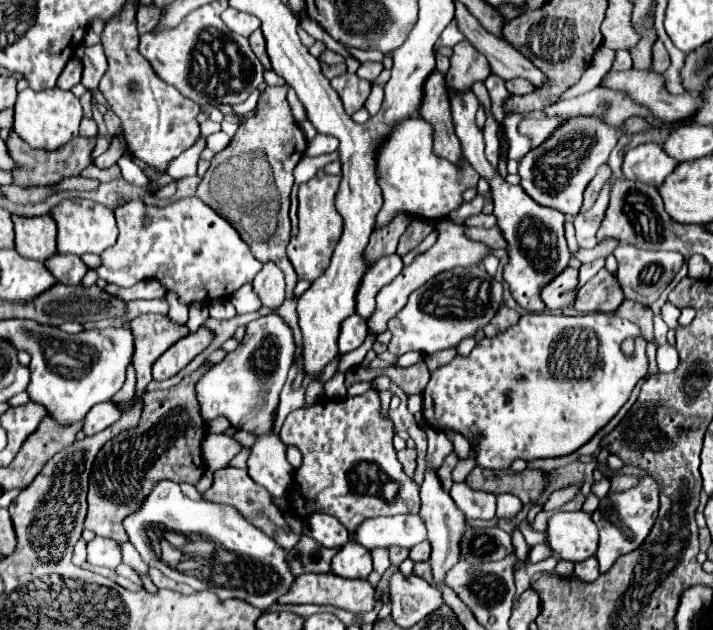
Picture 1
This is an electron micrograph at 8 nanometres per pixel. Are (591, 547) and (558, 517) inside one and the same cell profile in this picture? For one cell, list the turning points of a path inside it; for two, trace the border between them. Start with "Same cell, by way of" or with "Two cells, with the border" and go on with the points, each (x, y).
Same cell, by way of (573, 532)

